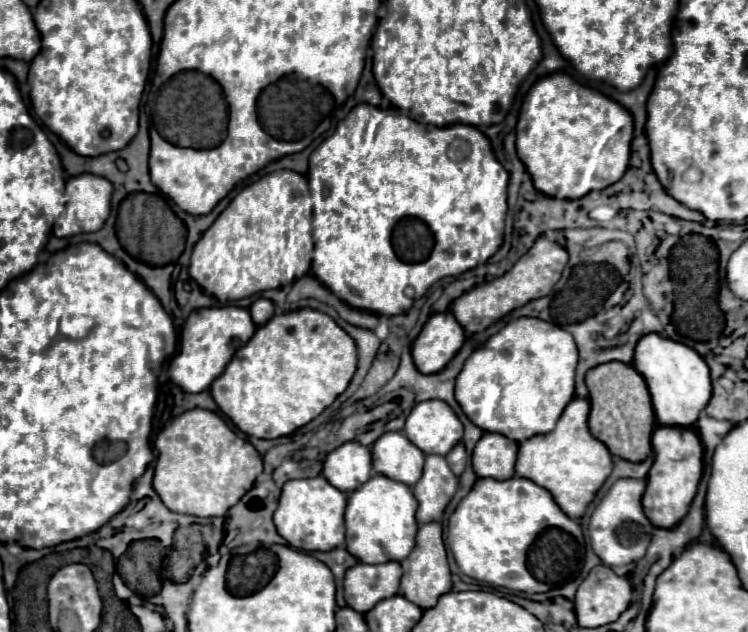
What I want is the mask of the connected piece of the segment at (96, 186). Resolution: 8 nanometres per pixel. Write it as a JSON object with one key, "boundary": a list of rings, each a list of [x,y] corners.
{"boundary":[[[83,173],[83,175],[71,177],[67,181],[67,187],[65,187],[65,195],[69,197],[67,209],[55,221],[53,233],[57,237],[71,237],[71,235],[79,235],[79,233],[99,231],[103,227],[105,219],[109,217],[109,199],[111,199],[111,193],[113,193],[113,185],[105,177],[91,175],[91,173]]]}

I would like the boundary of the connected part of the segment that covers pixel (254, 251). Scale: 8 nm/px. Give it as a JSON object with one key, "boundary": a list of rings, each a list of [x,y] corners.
{"boundary":[[[287,169],[265,175],[257,183],[245,187],[193,247],[189,275],[221,303],[239,301],[267,289],[291,285],[295,279],[307,275],[311,267],[311,255],[313,255],[311,215],[305,205],[307,195],[309,195],[307,179]]]}

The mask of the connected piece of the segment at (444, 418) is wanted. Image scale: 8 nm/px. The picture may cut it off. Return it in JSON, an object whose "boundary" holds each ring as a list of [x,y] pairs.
{"boundary":[[[423,401],[413,407],[403,433],[425,455],[447,455],[463,437],[463,425],[445,401]]]}

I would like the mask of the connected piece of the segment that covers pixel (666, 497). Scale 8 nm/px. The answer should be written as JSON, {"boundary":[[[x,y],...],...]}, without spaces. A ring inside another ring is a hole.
{"boundary":[[[657,427],[651,439],[655,461],[647,475],[643,511],[655,527],[673,529],[687,515],[687,509],[697,493],[697,485],[703,473],[703,445],[695,431],[683,427]]]}

